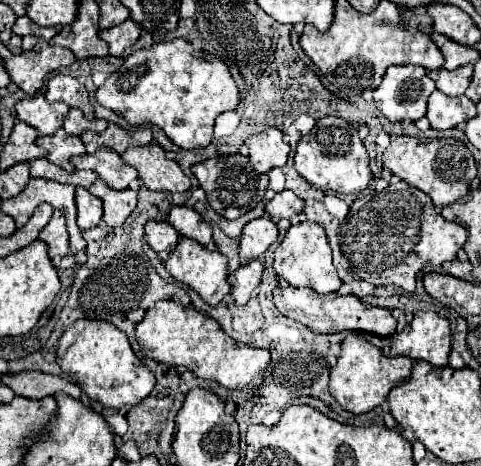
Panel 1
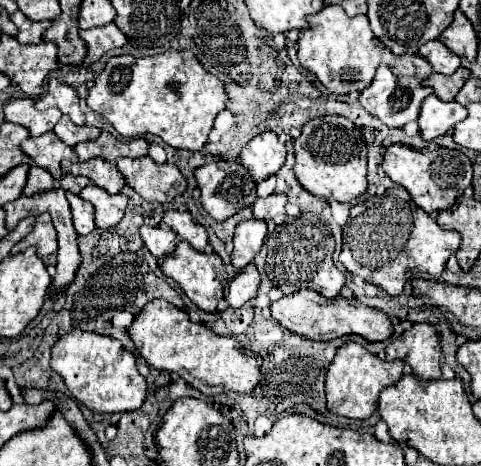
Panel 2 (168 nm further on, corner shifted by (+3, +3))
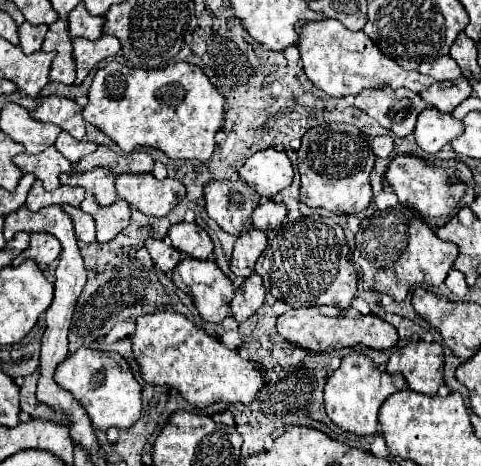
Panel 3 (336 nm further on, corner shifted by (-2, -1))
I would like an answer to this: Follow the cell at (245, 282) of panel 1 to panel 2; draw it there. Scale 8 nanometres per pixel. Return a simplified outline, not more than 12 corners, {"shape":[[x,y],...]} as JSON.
{"shape":[[250,263],[228,285],[230,307],[254,299],[260,273]]}

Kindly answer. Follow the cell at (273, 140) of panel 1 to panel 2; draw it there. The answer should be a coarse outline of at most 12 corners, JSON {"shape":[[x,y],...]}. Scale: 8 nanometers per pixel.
{"shape":[[272,131],[240,153],[254,181],[284,165],[286,147]]}

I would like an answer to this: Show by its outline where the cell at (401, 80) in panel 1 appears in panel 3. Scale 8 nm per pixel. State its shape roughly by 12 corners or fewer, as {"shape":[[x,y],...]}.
{"shape":[[365,89],[355,107],[397,137],[427,103],[409,89]]}

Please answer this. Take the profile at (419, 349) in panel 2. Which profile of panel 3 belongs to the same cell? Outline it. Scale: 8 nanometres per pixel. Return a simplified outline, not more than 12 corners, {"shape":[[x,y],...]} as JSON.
{"shape":[[407,343],[387,363],[409,389],[435,395],[443,347]]}

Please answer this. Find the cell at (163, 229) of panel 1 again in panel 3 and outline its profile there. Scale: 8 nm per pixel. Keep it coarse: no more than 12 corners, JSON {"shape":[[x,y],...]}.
{"shape":[[147,239],[145,249],[163,273],[179,263],[177,249]]}

